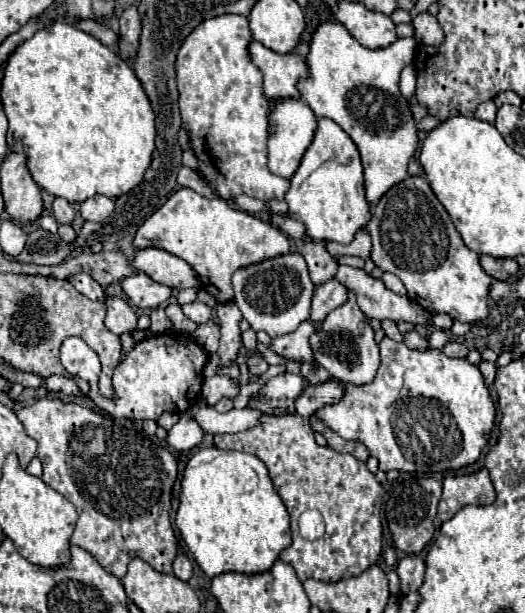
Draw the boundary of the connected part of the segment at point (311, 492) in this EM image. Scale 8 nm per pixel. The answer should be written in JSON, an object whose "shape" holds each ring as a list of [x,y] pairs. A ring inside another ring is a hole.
{"shape":[[[264,414],[260,424],[250,430],[238,434],[216,434],[214,446],[250,452],[266,464],[292,524],[292,546],[280,554],[280,560],[290,564],[302,582],[308,578],[320,582],[354,578],[380,558],[382,484],[366,468],[366,462],[350,454],[336,452],[330,446],[316,444],[314,432],[306,418],[300,414]],[[310,508],[320,510],[326,524],[326,534],[314,542],[298,534],[298,518],[304,510]]]}

